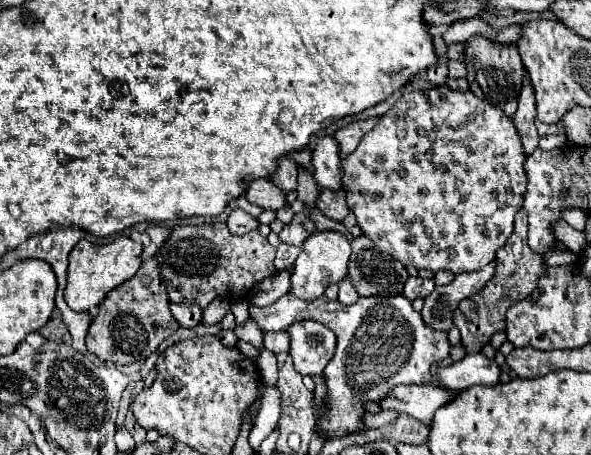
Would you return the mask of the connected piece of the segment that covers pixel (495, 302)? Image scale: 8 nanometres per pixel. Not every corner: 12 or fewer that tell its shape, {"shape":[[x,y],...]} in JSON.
{"shape":[[527,216],[497,254],[493,280],[461,300],[453,324],[469,354],[505,330],[509,306],[545,274]]}

